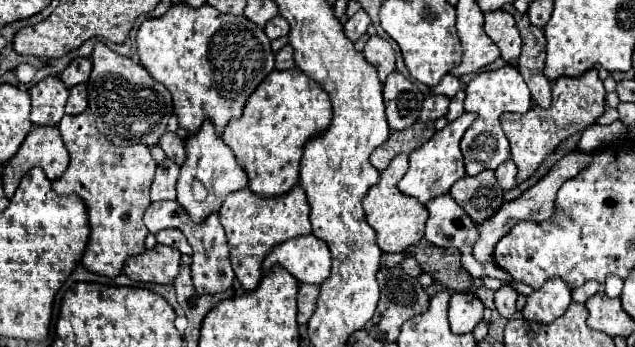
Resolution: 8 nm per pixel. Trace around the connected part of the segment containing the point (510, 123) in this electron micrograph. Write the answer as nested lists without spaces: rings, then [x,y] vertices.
[[[588,70],[576,78],[568,78],[568,76],[556,78],[552,82],[552,106],[548,110],[540,106],[532,106],[526,114],[512,114],[512,112],[502,114],[500,122],[510,142],[512,160],[518,166],[516,182],[520,184],[530,174],[534,174],[538,164],[544,160],[544,156],[552,152],[564,138],[594,124],[596,118],[604,112],[604,96],[606,96],[606,90],[602,86],[602,80],[598,78],[598,72]]]

